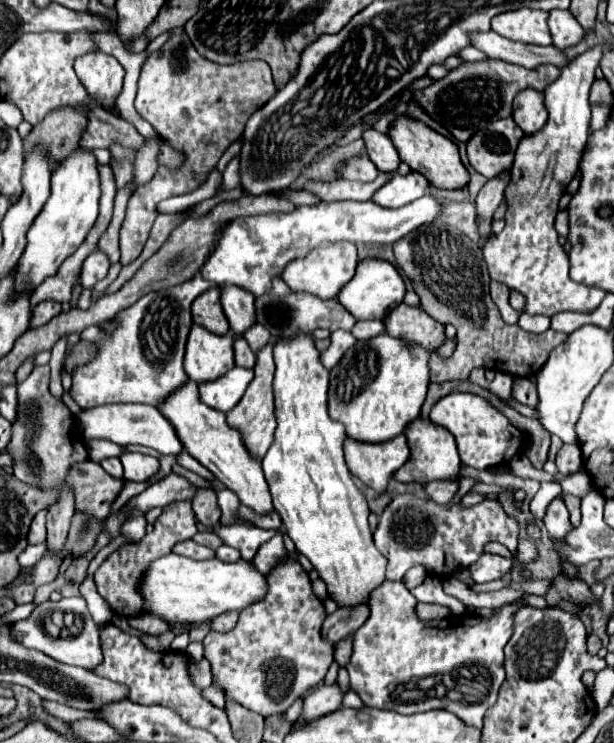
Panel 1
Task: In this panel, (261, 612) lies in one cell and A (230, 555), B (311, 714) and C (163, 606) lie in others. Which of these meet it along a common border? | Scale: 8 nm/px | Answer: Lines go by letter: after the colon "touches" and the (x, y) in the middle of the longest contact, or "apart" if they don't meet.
A: apart
B: touches (310, 690)
C: touches (261, 599)

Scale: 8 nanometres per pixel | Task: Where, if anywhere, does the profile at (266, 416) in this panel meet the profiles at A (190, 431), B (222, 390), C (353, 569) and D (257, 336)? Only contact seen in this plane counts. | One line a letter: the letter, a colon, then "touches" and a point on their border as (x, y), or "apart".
A: touches (242, 437)
B: touches (244, 391)
C: touches (273, 400)
D: touches (263, 345)

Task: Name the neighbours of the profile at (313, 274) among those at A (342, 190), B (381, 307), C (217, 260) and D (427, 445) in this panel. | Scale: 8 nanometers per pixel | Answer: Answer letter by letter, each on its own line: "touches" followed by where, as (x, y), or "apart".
A: apart
B: touches (348, 280)
C: touches (315, 247)
D: apart

